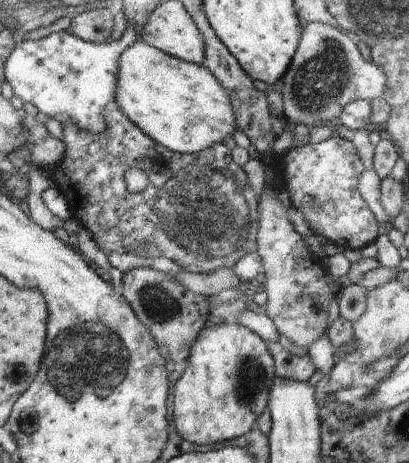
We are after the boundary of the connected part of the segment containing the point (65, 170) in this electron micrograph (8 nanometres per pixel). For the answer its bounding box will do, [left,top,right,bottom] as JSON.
[46,108,258,273]

